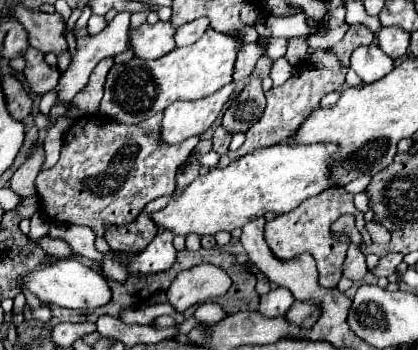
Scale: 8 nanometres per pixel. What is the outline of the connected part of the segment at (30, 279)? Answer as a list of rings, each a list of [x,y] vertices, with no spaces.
[[[72,259],[54,261],[46,269],[34,269],[22,281],[32,293],[38,295],[40,301],[48,301],[48,303],[54,303],[54,305],[60,305],[66,309],[78,309],[78,311],[98,309],[102,305],[108,305],[112,299],[112,291],[110,291],[106,277],[96,273],[92,267],[86,267],[86,265],[72,261]]]

